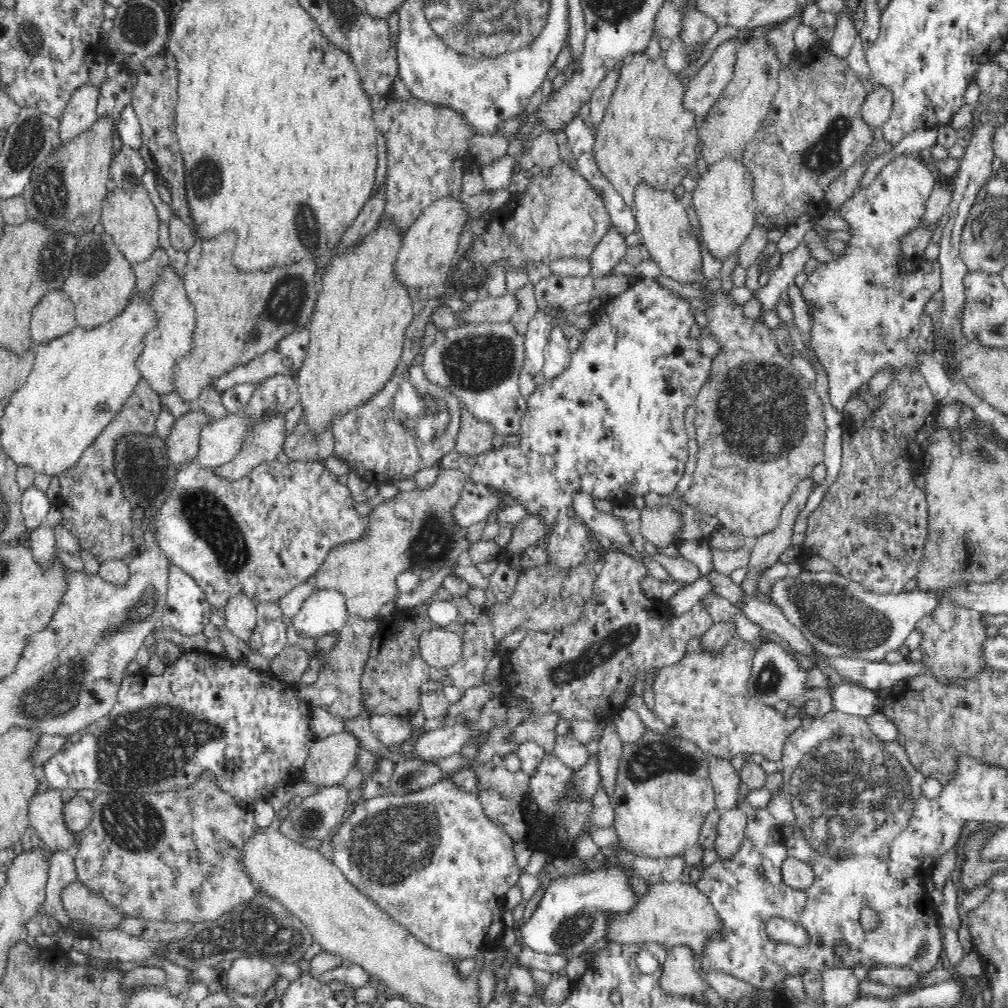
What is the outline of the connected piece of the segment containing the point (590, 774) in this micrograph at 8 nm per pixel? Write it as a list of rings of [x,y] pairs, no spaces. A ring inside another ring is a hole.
[[[591,755],[586,766],[574,772],[571,781],[565,788],[563,800],[574,802],[574,800],[591,800],[599,785],[598,763],[595,755]]]

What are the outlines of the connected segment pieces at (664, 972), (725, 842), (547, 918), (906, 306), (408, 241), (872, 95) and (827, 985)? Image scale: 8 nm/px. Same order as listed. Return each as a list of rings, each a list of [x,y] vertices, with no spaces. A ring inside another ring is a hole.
[[[675,947],[668,951],[667,960],[660,968],[658,988],[666,996],[703,998],[710,986],[697,976],[696,964],[695,954],[690,953],[686,947]]]
[[[740,806],[721,810],[719,815],[713,850],[716,851],[718,859],[730,861],[742,846],[747,818],[744,808]]]
[[[619,843],[619,846],[616,844],[614,852],[602,859],[598,870],[574,872],[554,878],[532,916],[526,922],[522,922],[523,945],[541,954],[562,954],[572,958],[578,957],[600,940],[607,941],[608,929],[615,919],[630,915],[641,902],[632,888],[635,870],[630,863],[622,859],[622,856],[628,858],[628,851],[629,856],[635,855],[622,846],[622,843]],[[606,858],[608,862],[603,862]]]
[[[900,154],[896,156],[894,160],[890,160],[876,175],[874,181],[862,190],[856,190],[854,195],[849,198],[844,204],[841,205],[839,213],[846,219],[848,224],[848,230],[850,232],[850,239],[846,241],[846,248],[843,251],[844,256],[833,260],[831,262],[820,263],[818,268],[808,275],[804,286],[800,288],[802,292],[802,298],[807,304],[812,305],[812,318],[810,328],[810,346],[818,358],[818,362],[826,370],[827,378],[829,380],[829,395],[830,403],[837,412],[842,413],[847,401],[851,398],[851,394],[858,387],[865,387],[866,383],[874,374],[878,374],[882,368],[893,368],[898,374],[904,366],[908,368],[914,368],[920,370],[920,358],[918,354],[925,352],[926,354],[932,354],[933,352],[933,334],[931,331],[931,324],[934,323],[930,314],[927,314],[925,310],[925,304],[929,301],[932,295],[942,289],[941,280],[941,264],[939,260],[931,261],[926,260],[924,257],[917,259],[908,259],[903,256],[900,249],[900,242],[902,238],[906,236],[911,230],[917,228],[917,224],[920,222],[922,215],[925,211],[925,203],[935,187],[935,178],[931,173],[931,165],[920,162],[917,158],[914,158],[907,154]]]
[[[460,194],[441,196],[434,199],[416,218],[416,222],[407,228],[394,267],[398,279],[408,287],[415,303],[421,299],[438,298],[446,290],[446,277],[458,254],[460,238],[472,221],[470,210],[466,208],[468,204]]]
[[[882,83],[869,87],[866,102],[862,106],[862,117],[873,127],[882,127],[890,118],[894,106],[894,91]]]
[[[836,965],[835,967],[824,969],[821,971],[823,980],[822,1001],[834,1007],[848,1006],[857,996],[858,978],[854,976],[854,968],[844,965]]]

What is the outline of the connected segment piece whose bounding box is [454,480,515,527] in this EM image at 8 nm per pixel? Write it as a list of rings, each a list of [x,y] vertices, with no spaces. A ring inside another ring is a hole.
[[[468,480],[454,515],[461,526],[471,526],[502,510],[508,503],[515,502],[506,493],[481,482]]]

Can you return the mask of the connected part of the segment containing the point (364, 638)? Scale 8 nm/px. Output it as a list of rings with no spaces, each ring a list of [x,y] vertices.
[[[349,614],[345,625],[341,628],[336,642],[330,650],[316,649],[309,653],[312,660],[320,662],[318,681],[309,686],[298,684],[293,691],[310,706],[320,706],[324,710],[338,715],[340,718],[356,716],[361,710],[361,677],[363,666],[367,659],[369,646],[379,624],[374,619],[366,619],[360,614]]]

